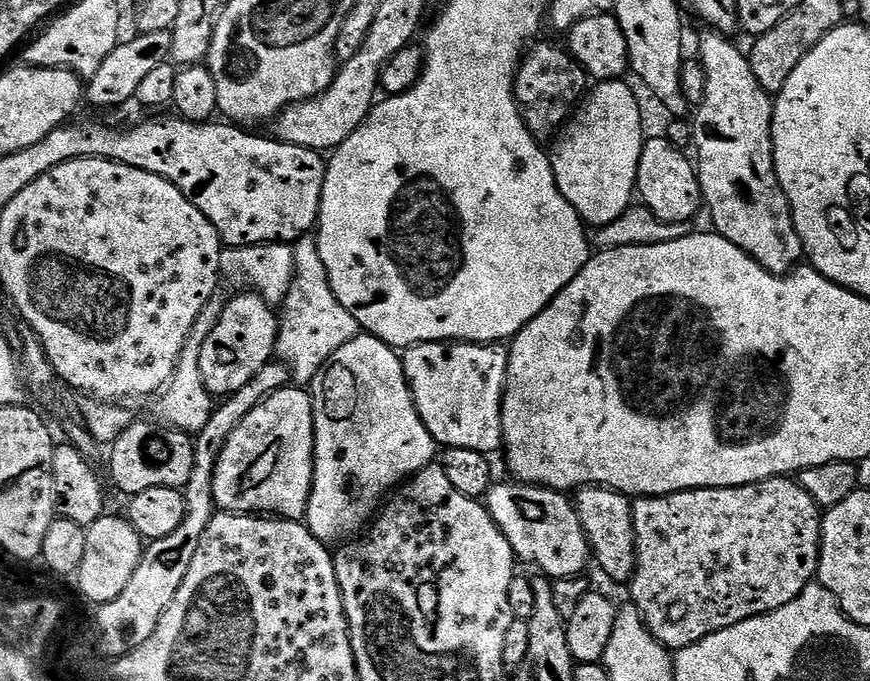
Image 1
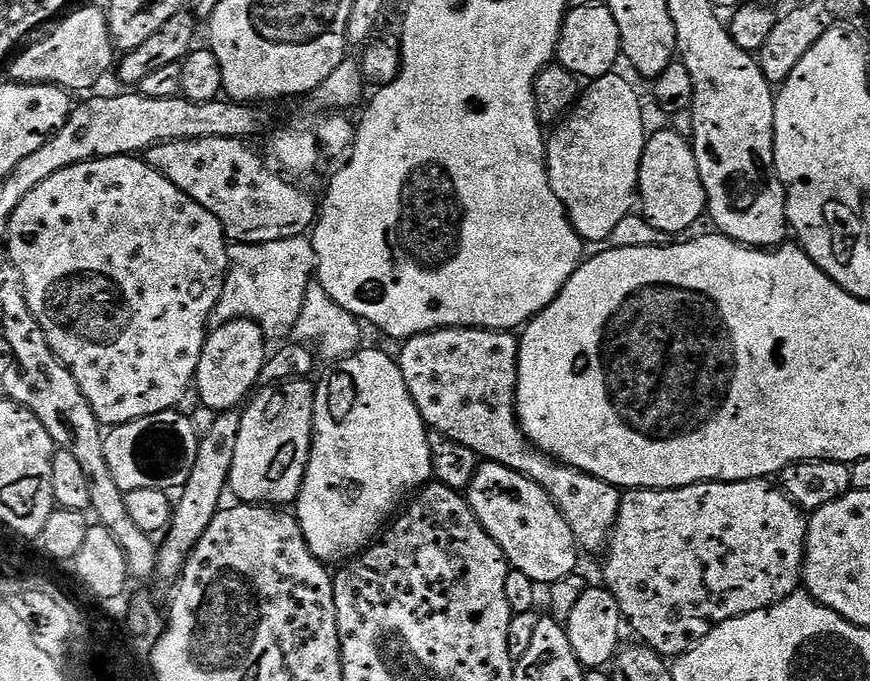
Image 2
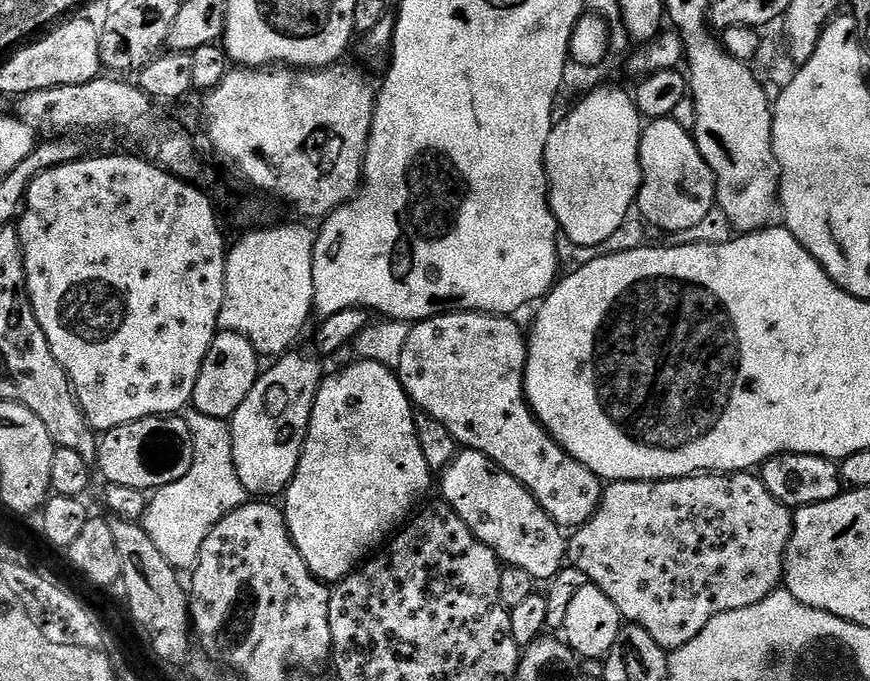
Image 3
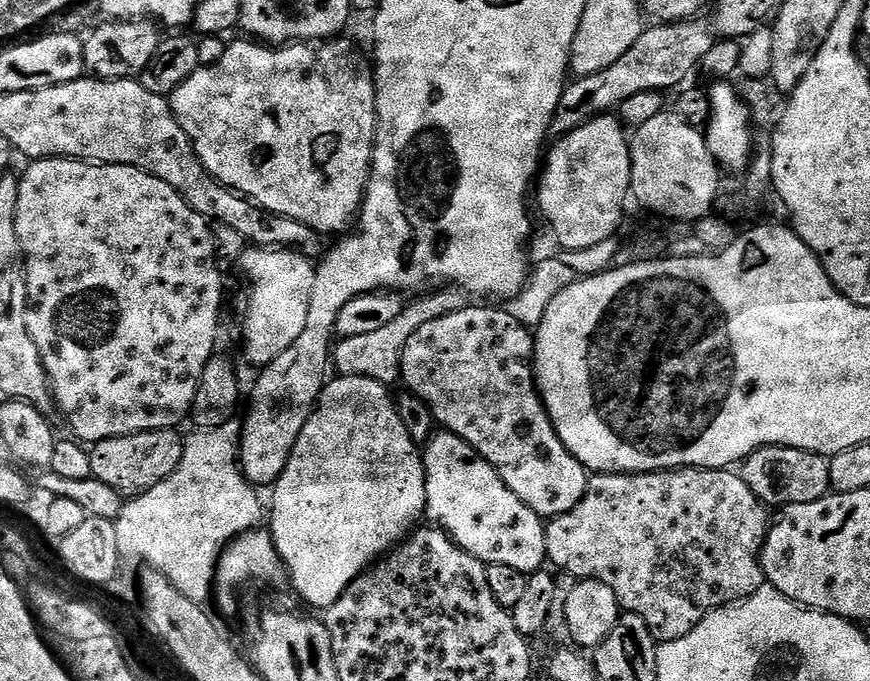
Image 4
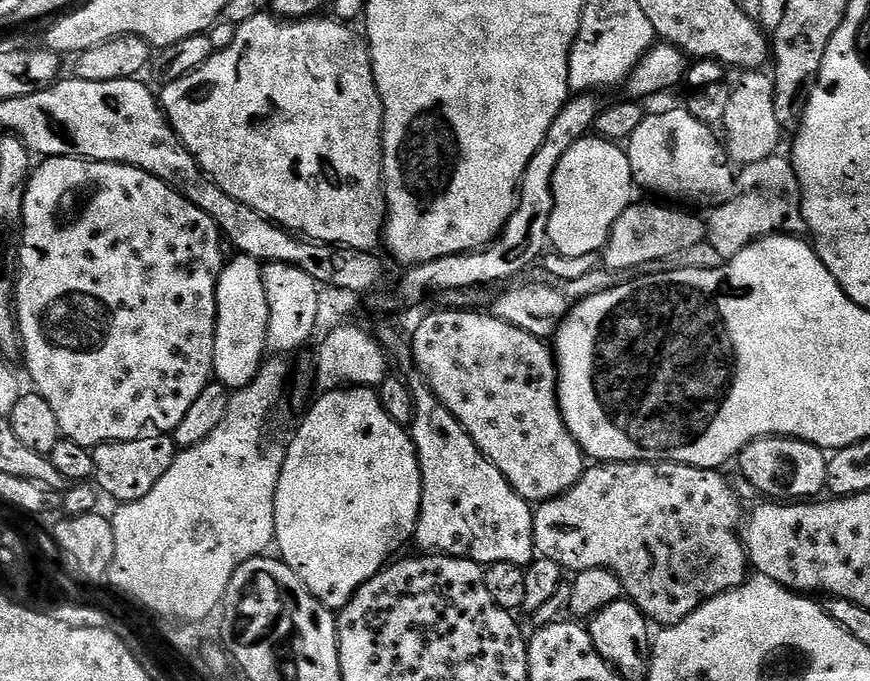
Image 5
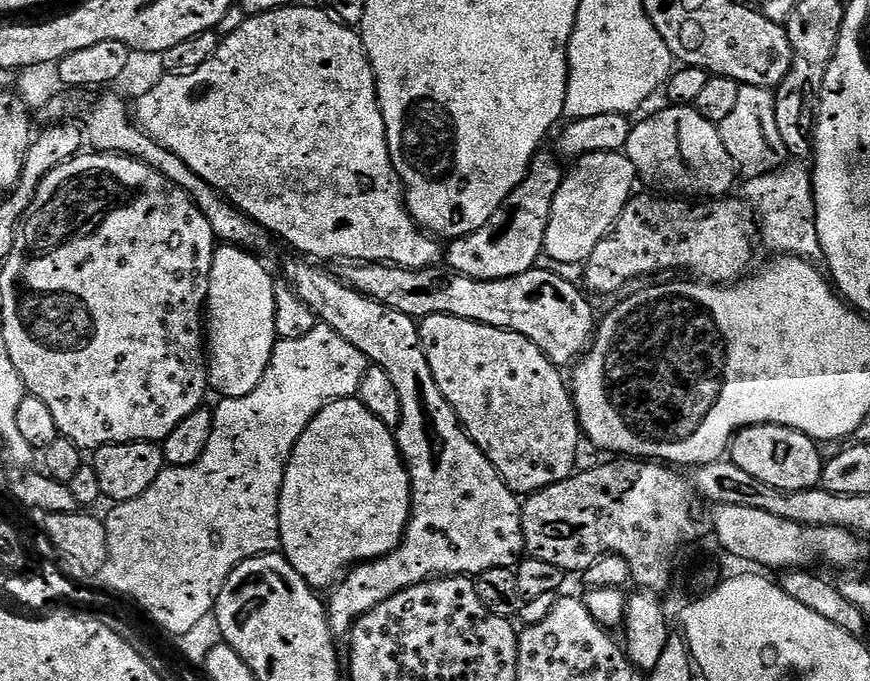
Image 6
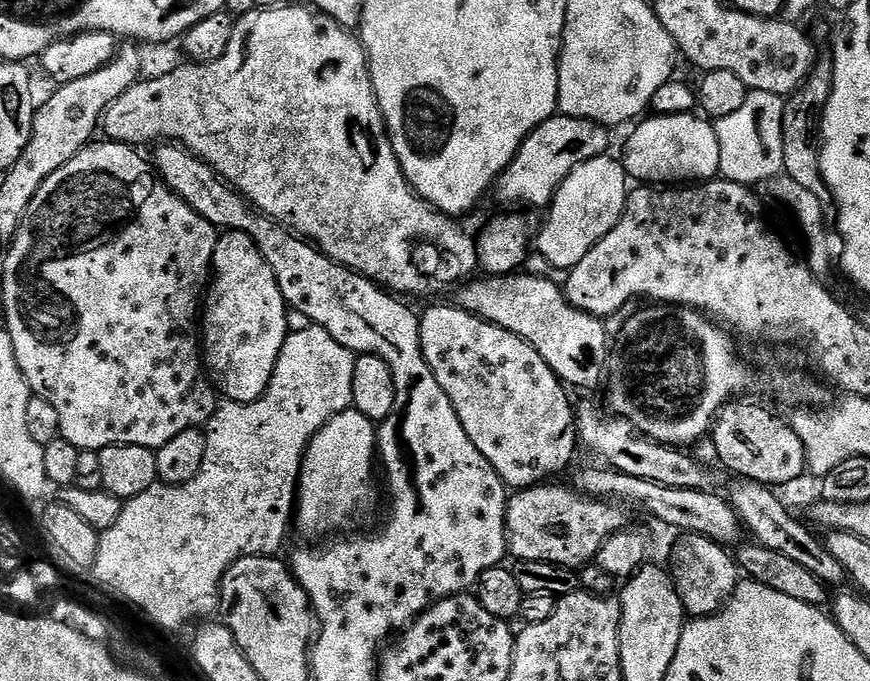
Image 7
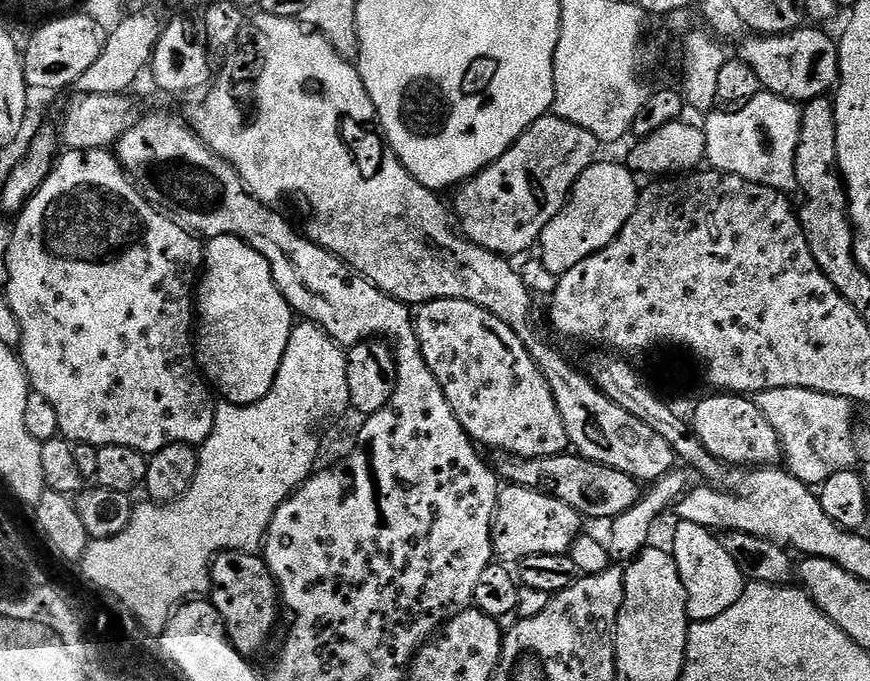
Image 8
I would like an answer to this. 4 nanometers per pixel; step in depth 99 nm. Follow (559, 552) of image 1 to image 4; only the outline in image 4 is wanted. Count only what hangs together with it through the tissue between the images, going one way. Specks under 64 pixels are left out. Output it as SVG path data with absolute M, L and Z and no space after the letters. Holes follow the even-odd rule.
M440 430L423 449L426 478L426 516L435 527L451 536L462 550L474 554L485 566L514 566L526 573L541 571L548 560L545 521L514 490L502 482L498 470L486 462L466 441Z

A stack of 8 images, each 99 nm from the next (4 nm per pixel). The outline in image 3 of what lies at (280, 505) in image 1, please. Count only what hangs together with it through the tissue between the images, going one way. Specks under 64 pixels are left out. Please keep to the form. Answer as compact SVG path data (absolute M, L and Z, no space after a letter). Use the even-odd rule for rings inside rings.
M280 358L275 361L273 368L265 367L257 376L250 394L246 394L246 402L238 406L236 413L230 417L232 430L232 453L234 466L238 470L238 478L242 482L245 493L256 498L276 498L288 487L294 478L300 455L304 449L304 439L308 433L308 423L316 405L316 395L320 389L321 377L316 376L321 361L288 360Z

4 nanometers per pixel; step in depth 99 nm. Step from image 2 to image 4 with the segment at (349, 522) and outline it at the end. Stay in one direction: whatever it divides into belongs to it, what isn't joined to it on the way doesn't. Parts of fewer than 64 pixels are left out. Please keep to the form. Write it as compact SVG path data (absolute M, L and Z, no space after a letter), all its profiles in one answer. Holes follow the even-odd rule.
M337 375L336 380L329 379L325 383L320 400L310 414L306 426L302 426L302 434L298 434L298 442L294 442L294 450L286 462L286 470L276 479L272 492L272 508L270 504L270 520L272 516L272 541L280 559L284 562L287 575L292 576L296 592L312 608L326 610L342 598L342 594L363 573L367 572L377 560L381 559L389 550L395 549L417 527L419 516L425 515L428 503L426 502L426 478L424 477L424 457L418 451L418 445L412 441L402 418L396 409L396 401L389 385L378 382L374 378L365 376Z

